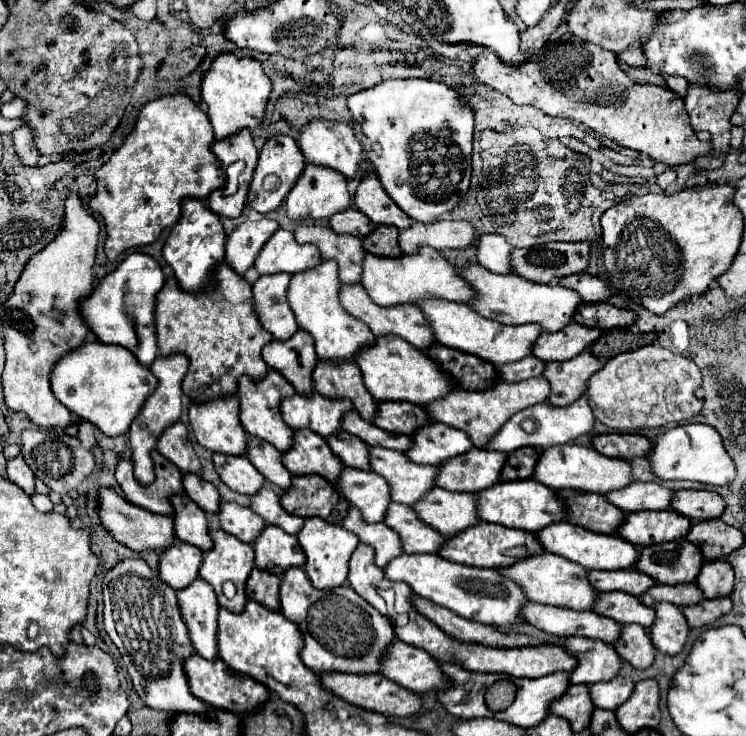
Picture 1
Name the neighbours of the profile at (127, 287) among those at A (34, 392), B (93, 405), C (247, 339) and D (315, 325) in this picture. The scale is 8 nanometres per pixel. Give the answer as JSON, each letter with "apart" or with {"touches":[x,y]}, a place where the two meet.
{"A":{"touches":[81,311]},"B":{"touches":[125,348]},"C":{"touches":[154,316]},"D":"apart"}

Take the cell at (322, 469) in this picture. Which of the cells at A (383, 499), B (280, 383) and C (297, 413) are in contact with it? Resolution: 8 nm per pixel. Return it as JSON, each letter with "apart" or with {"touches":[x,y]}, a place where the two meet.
{"A":{"touches":[340,475]},"B":{"touches":[293,443]},"C":{"touches":[311,431]}}

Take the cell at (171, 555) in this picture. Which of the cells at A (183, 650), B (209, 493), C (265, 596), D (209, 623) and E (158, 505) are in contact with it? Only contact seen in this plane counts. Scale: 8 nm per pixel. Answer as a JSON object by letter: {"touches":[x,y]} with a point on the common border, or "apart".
{"A":{"touches":[165,583]},"B":"apart","C":"apart","D":{"touches":[188,586]},"E":"apart"}

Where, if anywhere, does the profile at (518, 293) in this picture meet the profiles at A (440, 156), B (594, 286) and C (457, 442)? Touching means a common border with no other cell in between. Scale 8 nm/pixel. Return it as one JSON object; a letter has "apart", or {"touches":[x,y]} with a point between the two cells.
{"A":"apart","B":{"touches":[571,288]},"C":"apart"}

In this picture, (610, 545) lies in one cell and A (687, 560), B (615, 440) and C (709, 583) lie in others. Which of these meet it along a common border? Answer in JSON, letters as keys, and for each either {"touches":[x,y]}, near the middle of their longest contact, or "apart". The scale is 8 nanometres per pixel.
{"A":{"touches":[638,558]},"B":"apart","C":"apart"}

